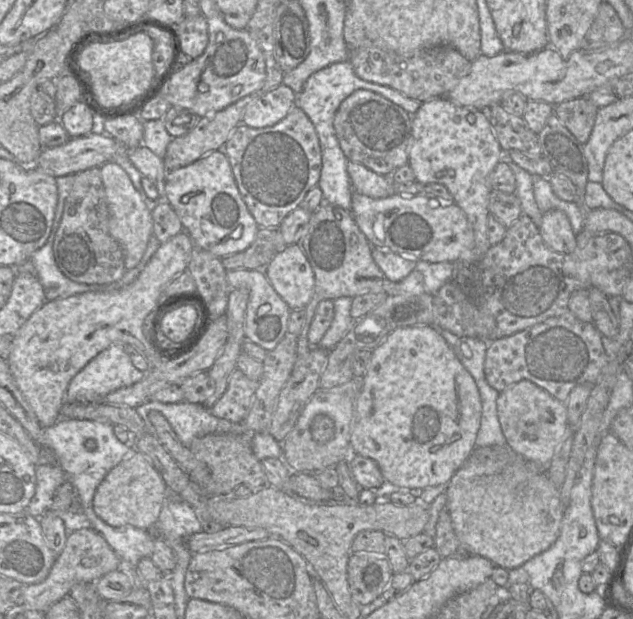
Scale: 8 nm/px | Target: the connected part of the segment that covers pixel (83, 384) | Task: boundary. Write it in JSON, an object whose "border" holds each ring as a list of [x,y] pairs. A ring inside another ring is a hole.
{"border":[[[113,344],[91,359],[70,381],[65,401],[83,403],[105,402],[104,398],[110,392],[140,381],[145,373],[134,367],[130,357],[124,351],[123,345]]]}

